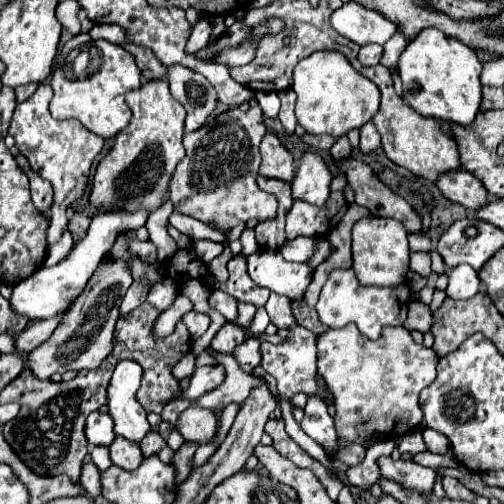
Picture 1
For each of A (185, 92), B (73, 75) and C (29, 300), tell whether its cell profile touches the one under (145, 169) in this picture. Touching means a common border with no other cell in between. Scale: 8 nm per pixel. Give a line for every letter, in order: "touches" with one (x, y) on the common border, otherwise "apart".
A: touches (178, 101)
B: touches (129, 107)
C: touches (130, 212)

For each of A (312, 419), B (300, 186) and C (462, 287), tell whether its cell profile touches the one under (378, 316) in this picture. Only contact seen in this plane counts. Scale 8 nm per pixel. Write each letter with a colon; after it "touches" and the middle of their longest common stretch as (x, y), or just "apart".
A: apart
B: apart
C: apart

